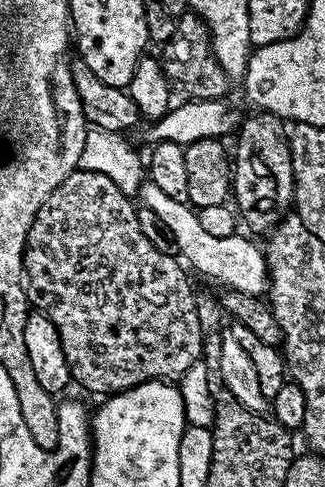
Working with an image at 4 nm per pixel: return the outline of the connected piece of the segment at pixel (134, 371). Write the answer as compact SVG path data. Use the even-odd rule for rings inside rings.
M75 169L69 173L67 180L63 180L63 184L59 184L59 188L55 188L55 192L51 192L51 196L47 196L43 208L39 208L31 224L25 241L25 291L29 297L29 305L34 311L46 314L51 324L55 324L59 340L63 344L63 356L67 356L70 379L74 383L78 382L83 389L90 390L93 394L101 394L100 396L118 394L144 382L180 379L203 354L201 325L197 315L197 294L185 275L186 267L174 255L159 252L159 248L155 248L155 244L151 244L151 240L143 236L137 219L138 207L129 202L132 202L130 195L121 191L110 176L101 172Z

